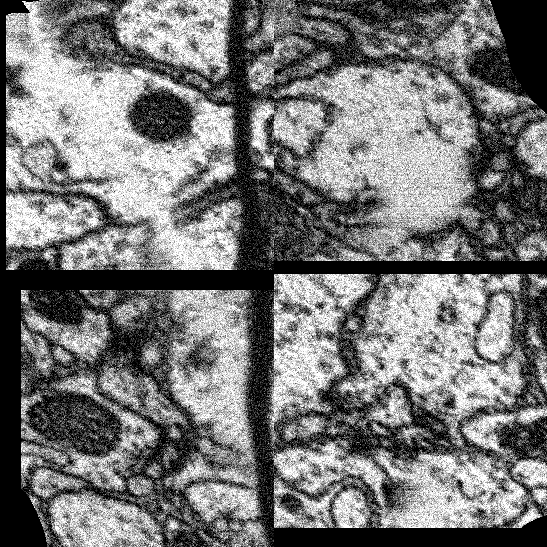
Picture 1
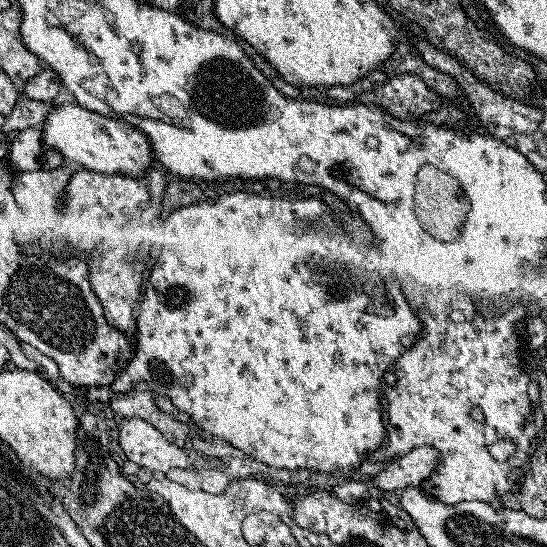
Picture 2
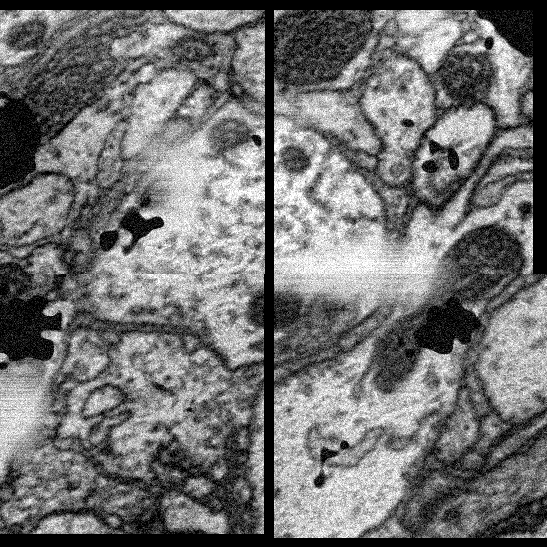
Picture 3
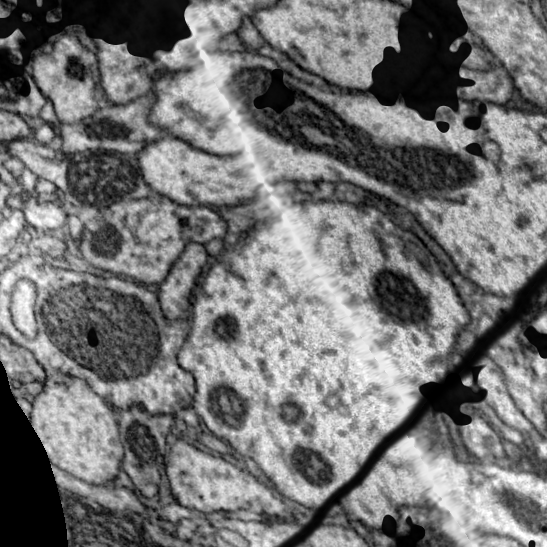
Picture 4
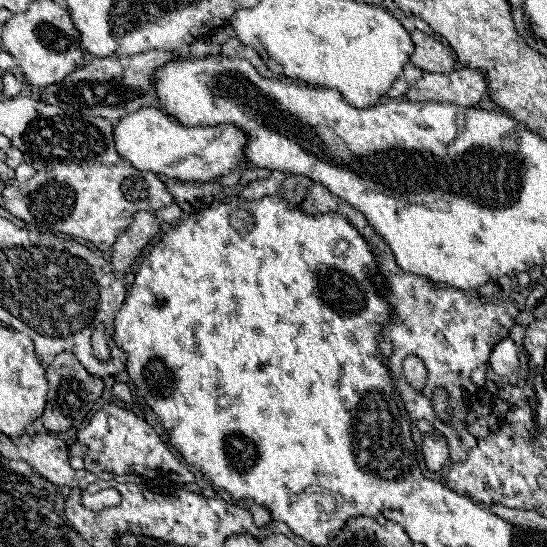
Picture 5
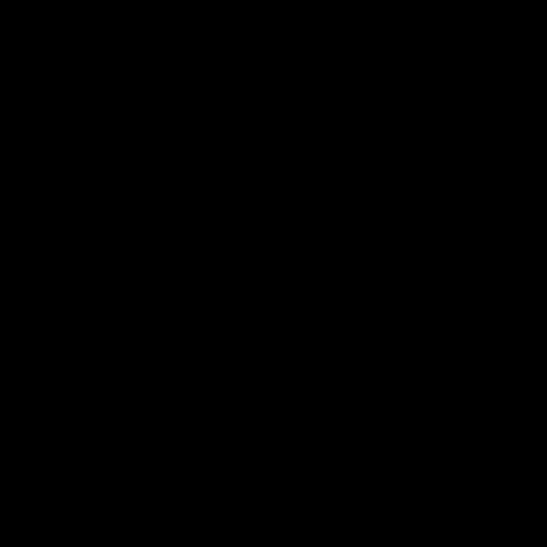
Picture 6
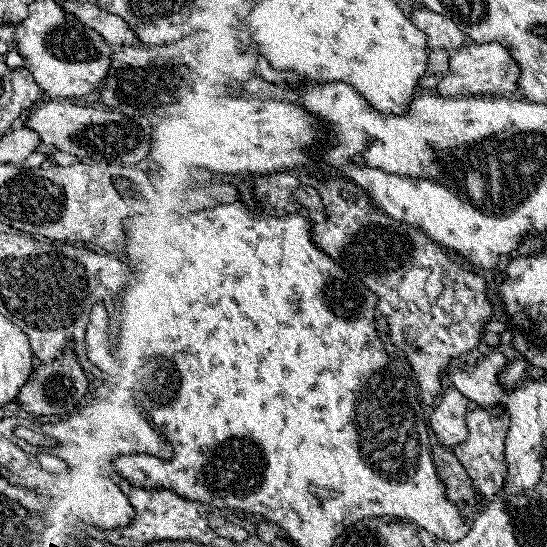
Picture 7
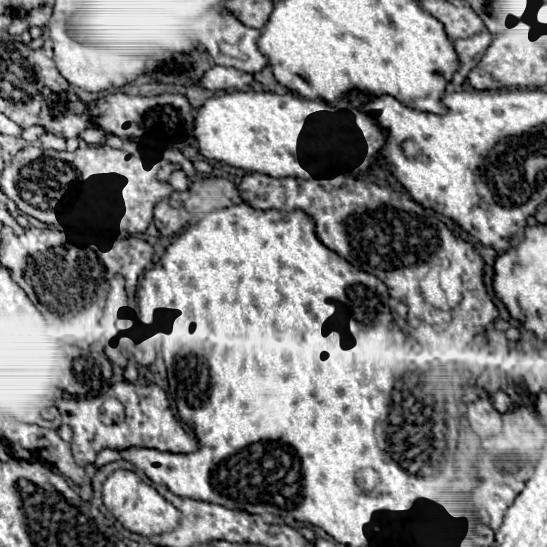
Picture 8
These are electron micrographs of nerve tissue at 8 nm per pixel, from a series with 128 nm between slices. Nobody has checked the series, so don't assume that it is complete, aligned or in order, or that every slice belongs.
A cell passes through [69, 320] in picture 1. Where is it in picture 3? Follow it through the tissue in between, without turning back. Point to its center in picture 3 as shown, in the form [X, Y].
[432, 43]

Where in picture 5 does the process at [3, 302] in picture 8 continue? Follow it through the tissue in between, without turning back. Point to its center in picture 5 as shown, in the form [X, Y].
[1, 374]

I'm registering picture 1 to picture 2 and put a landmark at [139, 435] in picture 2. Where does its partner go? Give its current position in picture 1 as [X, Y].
[206, 500]

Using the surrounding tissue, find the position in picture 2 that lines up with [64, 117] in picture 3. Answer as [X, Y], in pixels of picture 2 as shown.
[177, 538]

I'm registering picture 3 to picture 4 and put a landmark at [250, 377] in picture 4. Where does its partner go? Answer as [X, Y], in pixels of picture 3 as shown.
[246, 166]

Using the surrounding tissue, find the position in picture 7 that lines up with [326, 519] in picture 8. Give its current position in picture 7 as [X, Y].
[292, 522]

